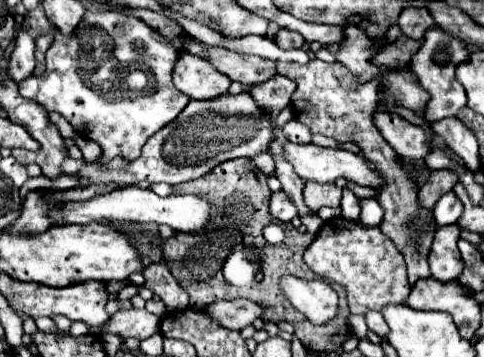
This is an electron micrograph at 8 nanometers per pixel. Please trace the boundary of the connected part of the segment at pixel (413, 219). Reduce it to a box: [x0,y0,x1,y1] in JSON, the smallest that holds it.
[278,59,438,285]

